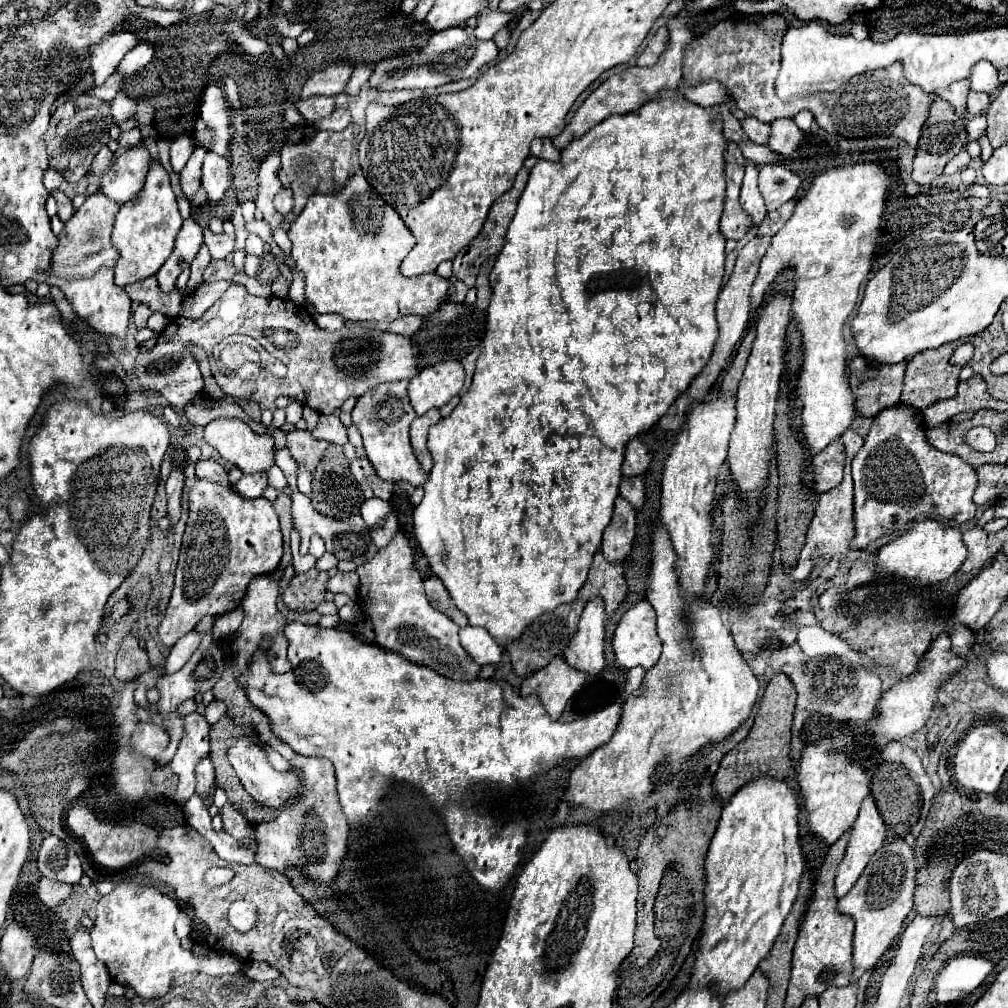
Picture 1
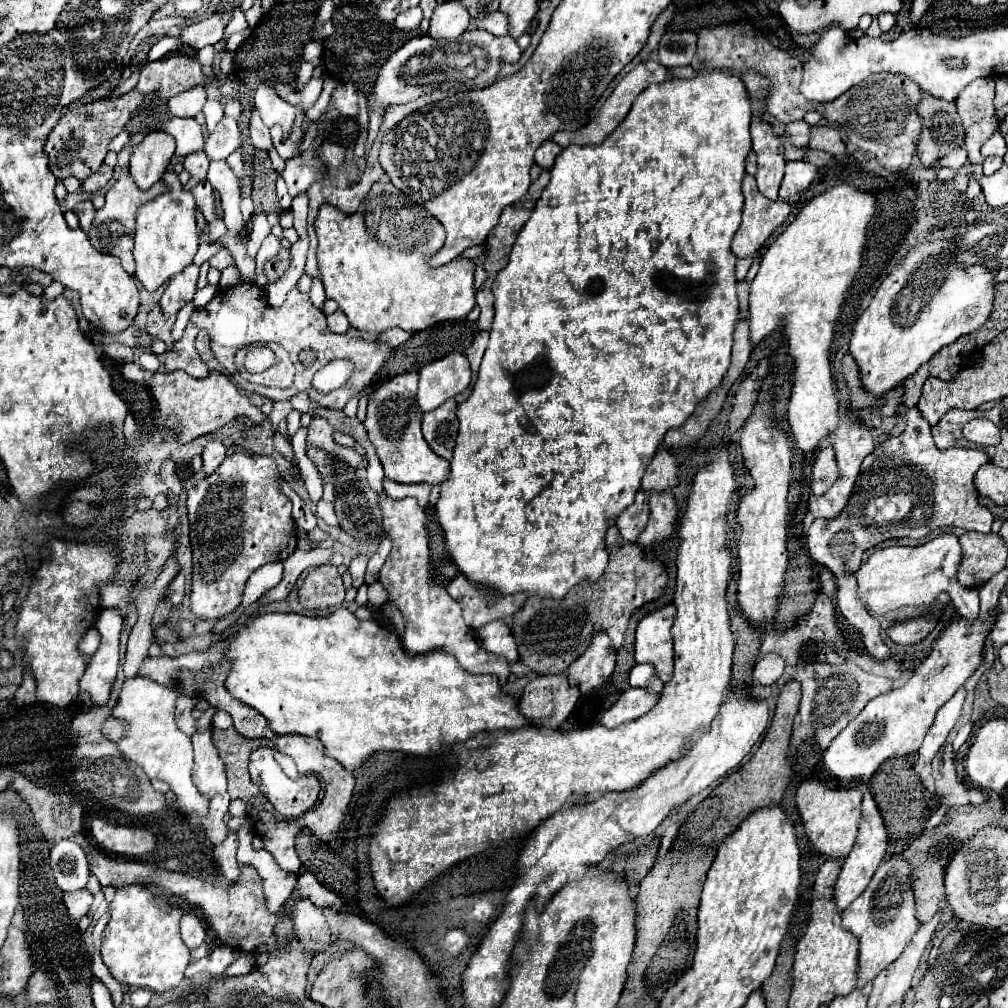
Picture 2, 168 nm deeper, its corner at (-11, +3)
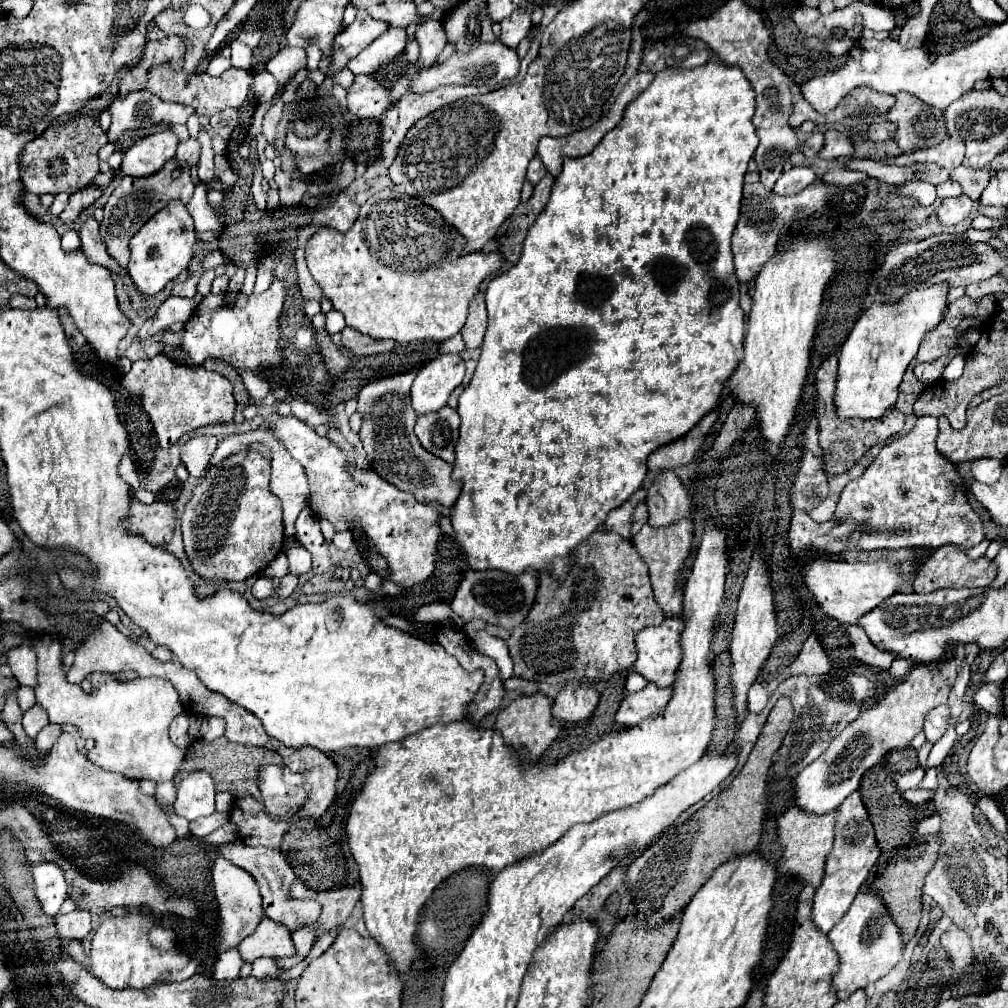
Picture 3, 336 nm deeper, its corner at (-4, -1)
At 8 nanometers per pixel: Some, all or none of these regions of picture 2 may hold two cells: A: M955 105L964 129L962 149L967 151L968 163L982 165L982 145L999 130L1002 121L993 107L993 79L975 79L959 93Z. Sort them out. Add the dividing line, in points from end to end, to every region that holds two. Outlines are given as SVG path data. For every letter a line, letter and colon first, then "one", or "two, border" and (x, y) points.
A: one

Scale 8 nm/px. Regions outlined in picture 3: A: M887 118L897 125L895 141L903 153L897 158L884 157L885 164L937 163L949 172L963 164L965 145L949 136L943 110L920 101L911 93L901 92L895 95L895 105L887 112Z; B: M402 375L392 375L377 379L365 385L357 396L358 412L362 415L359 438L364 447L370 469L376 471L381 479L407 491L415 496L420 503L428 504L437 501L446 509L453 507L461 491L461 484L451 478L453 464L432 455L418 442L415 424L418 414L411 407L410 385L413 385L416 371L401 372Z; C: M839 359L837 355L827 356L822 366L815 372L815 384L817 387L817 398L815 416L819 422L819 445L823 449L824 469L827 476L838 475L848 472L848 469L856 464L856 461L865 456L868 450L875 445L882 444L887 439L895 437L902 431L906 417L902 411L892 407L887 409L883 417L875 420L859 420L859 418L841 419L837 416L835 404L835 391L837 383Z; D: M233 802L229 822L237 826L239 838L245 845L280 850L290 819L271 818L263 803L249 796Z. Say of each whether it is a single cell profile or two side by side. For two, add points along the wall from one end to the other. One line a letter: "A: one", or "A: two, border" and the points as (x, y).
A: two, border (948, 136), (927, 148), (917, 148), (914, 151), (903, 152)
B: one
C: one
D: one

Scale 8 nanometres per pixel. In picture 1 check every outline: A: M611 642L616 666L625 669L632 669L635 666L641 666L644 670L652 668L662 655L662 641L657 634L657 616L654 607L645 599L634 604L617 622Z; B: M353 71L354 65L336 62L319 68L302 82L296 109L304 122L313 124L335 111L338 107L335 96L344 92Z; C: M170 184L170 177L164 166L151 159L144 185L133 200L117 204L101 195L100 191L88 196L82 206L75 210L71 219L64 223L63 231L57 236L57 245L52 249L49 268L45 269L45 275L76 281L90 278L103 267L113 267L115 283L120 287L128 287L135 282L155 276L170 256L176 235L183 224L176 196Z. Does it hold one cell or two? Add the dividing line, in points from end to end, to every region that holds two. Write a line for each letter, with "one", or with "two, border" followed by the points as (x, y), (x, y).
A: one
B: two, border (334, 97), (332, 95), (314, 94), (300, 99)
C: two, border (121, 204), (115, 213), (110, 232), (111, 243), (118, 252), (118, 258), (112, 266)

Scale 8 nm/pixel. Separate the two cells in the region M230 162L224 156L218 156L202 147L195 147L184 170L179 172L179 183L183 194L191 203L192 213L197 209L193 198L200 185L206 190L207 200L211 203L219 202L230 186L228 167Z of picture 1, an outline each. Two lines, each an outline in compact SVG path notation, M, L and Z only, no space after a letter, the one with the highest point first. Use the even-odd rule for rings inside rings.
M195 147L184 170L179 172L179 183L182 187L183 194L191 203L192 213L197 209L197 205L194 205L193 198L198 192L201 185L201 168L203 166L203 160L206 155L207 149L202 147Z
M206 151L201 168L201 185L206 190L207 200L211 203L219 202L230 186L229 166L228 158Z

